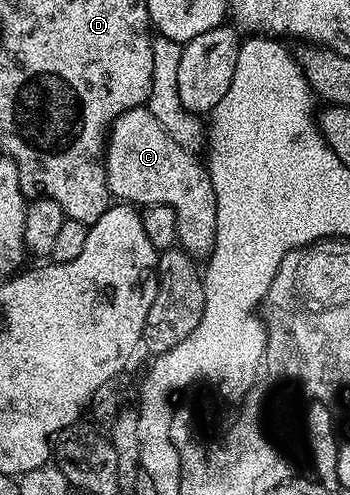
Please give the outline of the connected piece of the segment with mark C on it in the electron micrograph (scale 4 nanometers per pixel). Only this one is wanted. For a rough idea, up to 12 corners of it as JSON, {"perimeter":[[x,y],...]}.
{"perimeter":[[148,108],[111,124],[107,191],[168,204],[178,243],[210,257],[217,210],[206,163]]}

